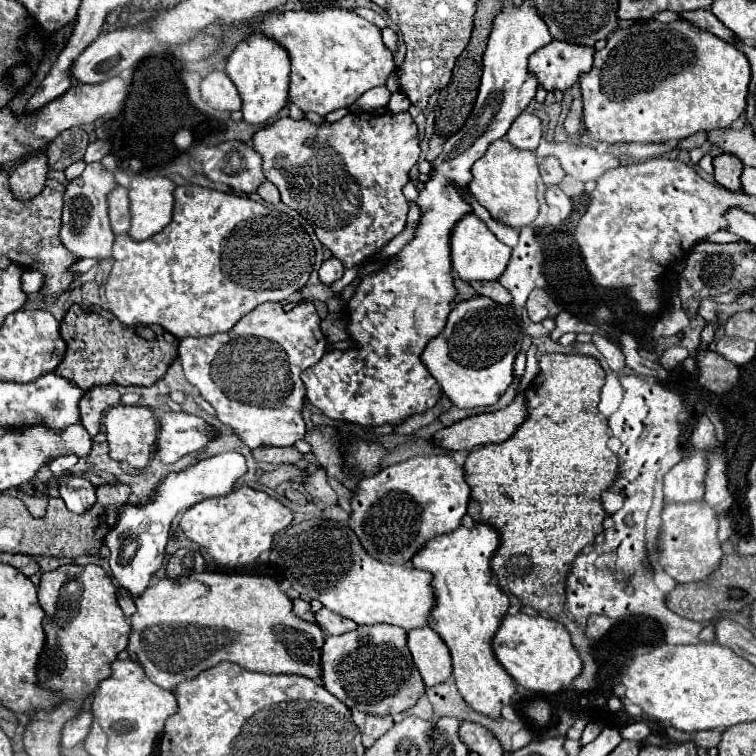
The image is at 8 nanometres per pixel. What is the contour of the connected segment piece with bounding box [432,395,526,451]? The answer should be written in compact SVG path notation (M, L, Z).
M518 395L514 399L512 405L500 409L500 411L494 411L494 413L484 413L484 415L474 415L474 417L468 417L468 419L462 419L450 427L444 427L440 429L438 433L432 435L432 443L446 449L446 451L470 451L474 449L476 445L486 445L486 443L500 443L500 441L506 441L512 437L512 433L520 427L520 423L524 421L526 417L526 399L524 395Z

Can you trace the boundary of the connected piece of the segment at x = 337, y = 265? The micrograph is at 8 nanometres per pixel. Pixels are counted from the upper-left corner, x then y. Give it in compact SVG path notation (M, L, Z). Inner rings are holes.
M330 257L330 259L326 259L326 261L322 263L322 267L320 267L318 273L320 273L320 281L322 281L324 285L330 285L330 283L338 281L338 279L344 275L342 261L338 261L336 257Z

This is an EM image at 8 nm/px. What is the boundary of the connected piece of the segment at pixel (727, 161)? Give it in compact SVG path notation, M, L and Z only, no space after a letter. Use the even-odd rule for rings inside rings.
M722 153L714 157L714 179L730 191L742 191L742 181L740 181L742 169L744 163L732 153Z

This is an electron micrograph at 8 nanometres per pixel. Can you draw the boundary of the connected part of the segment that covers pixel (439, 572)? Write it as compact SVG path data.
M476 523L474 527L458 527L454 533L440 535L432 539L418 555L414 555L412 565L424 571L434 573L434 593L436 593L436 607L430 615L430 627L444 639L452 653L452 663L454 663L454 679L456 687L466 701L468 707L472 707L476 713L488 715L498 719L500 711L504 705L512 703L512 697L518 691L516 681L506 673L506 669L496 661L496 655L492 651L492 639L510 607L508 595L500 587L492 587L488 581L492 579L492 569L490 569L490 557L498 549L498 533L490 525Z

